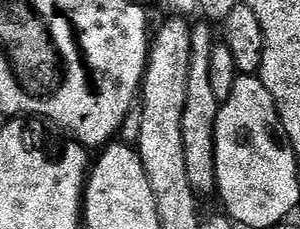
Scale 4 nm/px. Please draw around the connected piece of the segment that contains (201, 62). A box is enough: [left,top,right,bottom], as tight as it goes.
[180,22,220,198]

